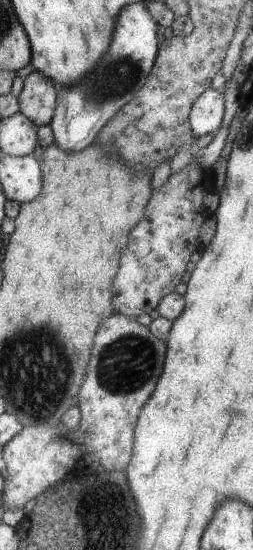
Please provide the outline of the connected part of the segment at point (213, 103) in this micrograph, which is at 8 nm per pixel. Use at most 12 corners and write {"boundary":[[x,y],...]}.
{"boundary":[[206,89],[192,103],[194,138],[214,134],[224,114],[221,92]]}

